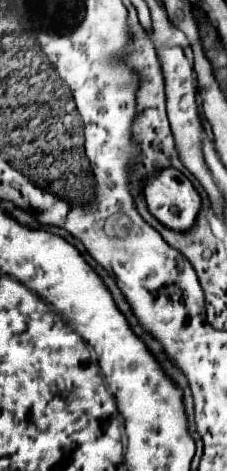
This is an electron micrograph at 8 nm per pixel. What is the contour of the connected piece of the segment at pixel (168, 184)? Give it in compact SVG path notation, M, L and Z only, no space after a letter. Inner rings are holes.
M163 169L145 183L147 207L163 225L175 231L191 229L201 209L193 183L177 169Z

